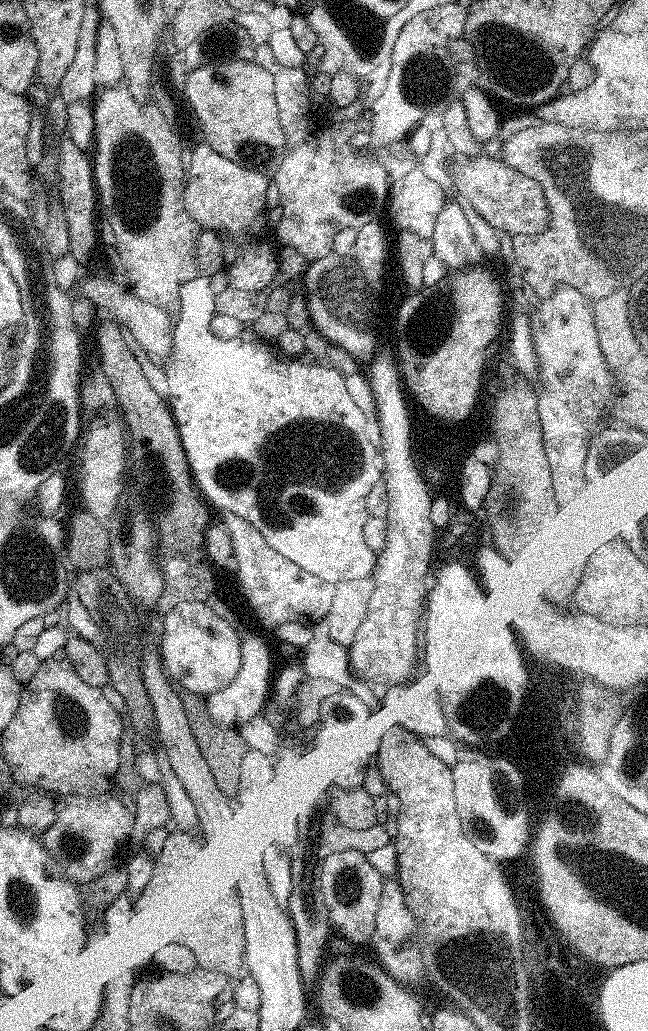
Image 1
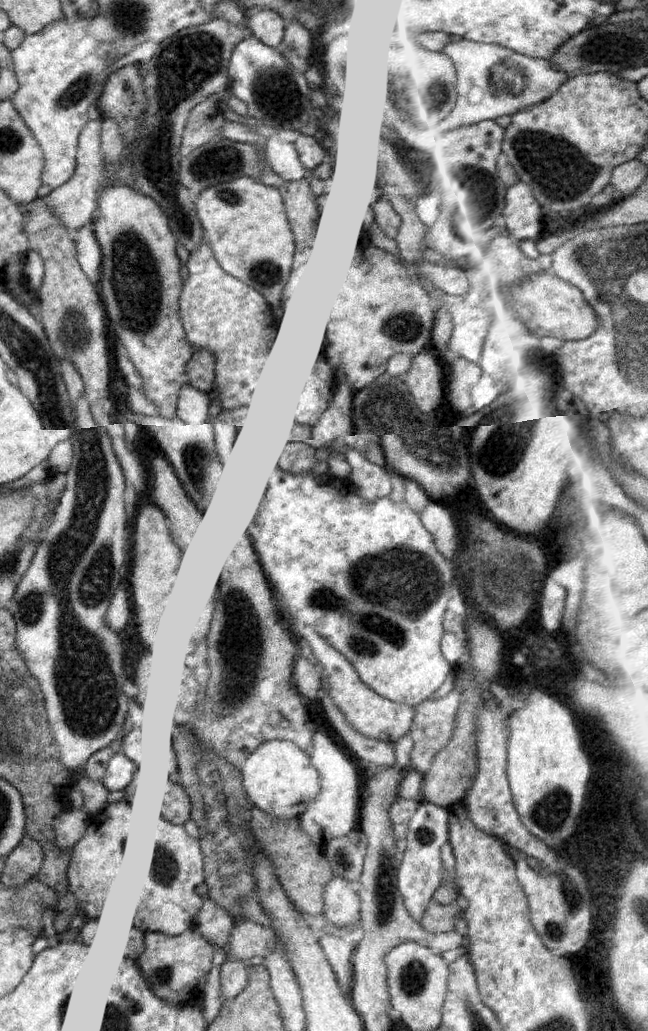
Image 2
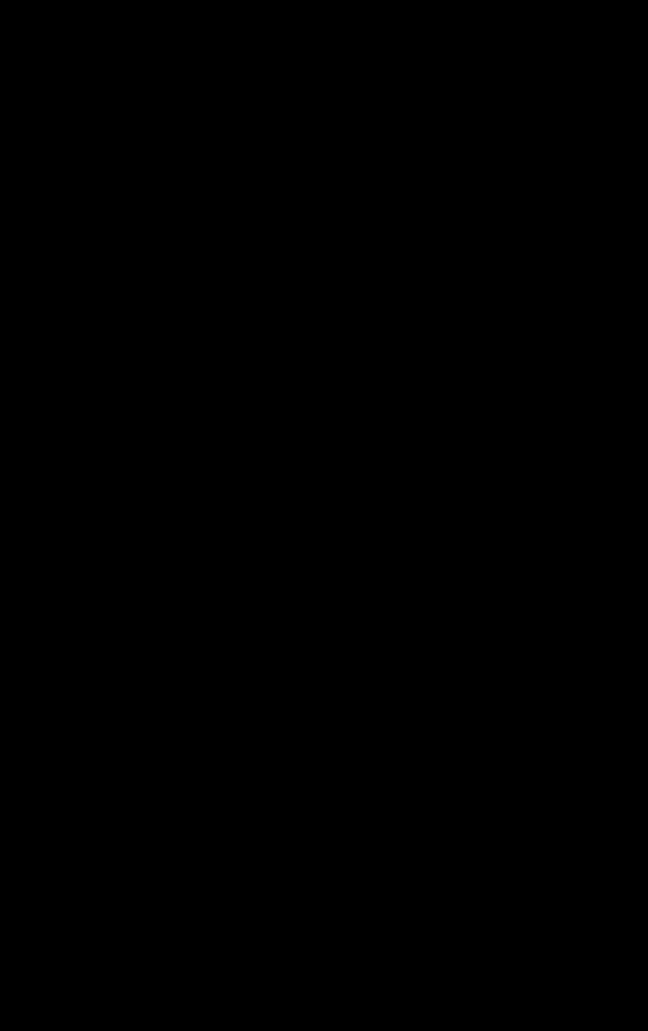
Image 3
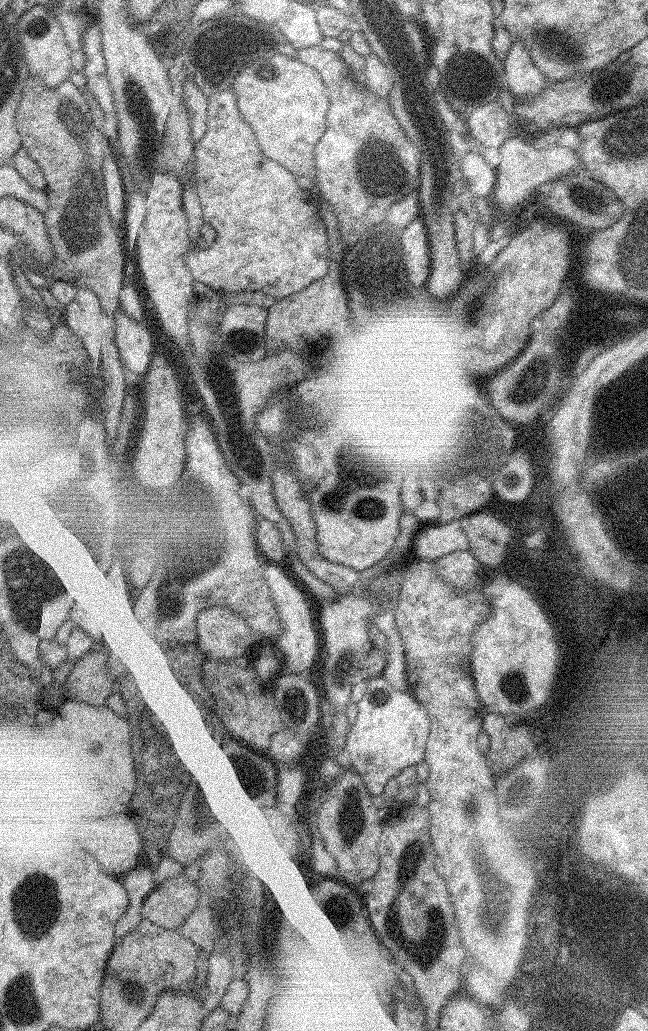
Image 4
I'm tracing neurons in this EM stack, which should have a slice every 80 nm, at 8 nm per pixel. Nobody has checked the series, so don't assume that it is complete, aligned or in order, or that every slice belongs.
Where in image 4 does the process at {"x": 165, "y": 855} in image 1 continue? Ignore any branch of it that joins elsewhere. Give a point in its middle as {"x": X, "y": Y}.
{"x": 173, "y": 904}

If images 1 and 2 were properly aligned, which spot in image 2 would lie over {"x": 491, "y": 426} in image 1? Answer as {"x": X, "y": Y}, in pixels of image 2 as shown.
{"x": 564, "y": 549}

